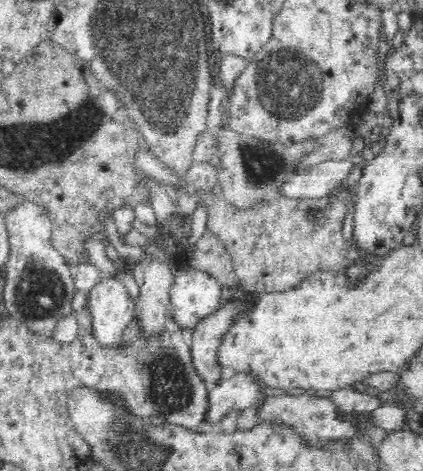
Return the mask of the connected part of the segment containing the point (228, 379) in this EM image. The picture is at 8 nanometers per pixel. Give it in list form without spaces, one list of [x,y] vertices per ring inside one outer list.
[[[232,372],[225,375],[210,390],[208,421],[219,422],[232,410],[242,410],[248,406],[261,407],[269,397],[265,394],[265,387],[251,372]]]

